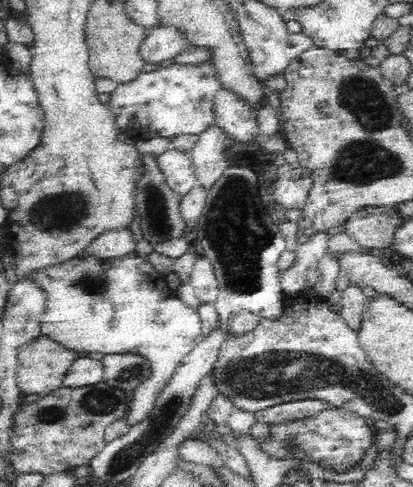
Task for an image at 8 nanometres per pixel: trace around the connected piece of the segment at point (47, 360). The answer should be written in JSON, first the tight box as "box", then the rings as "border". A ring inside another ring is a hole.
{"box":[17,334,76,395],"border":[[[41,334],[30,344],[19,348],[17,387],[24,395],[44,395],[62,387],[62,379],[76,357],[76,351]]]}

